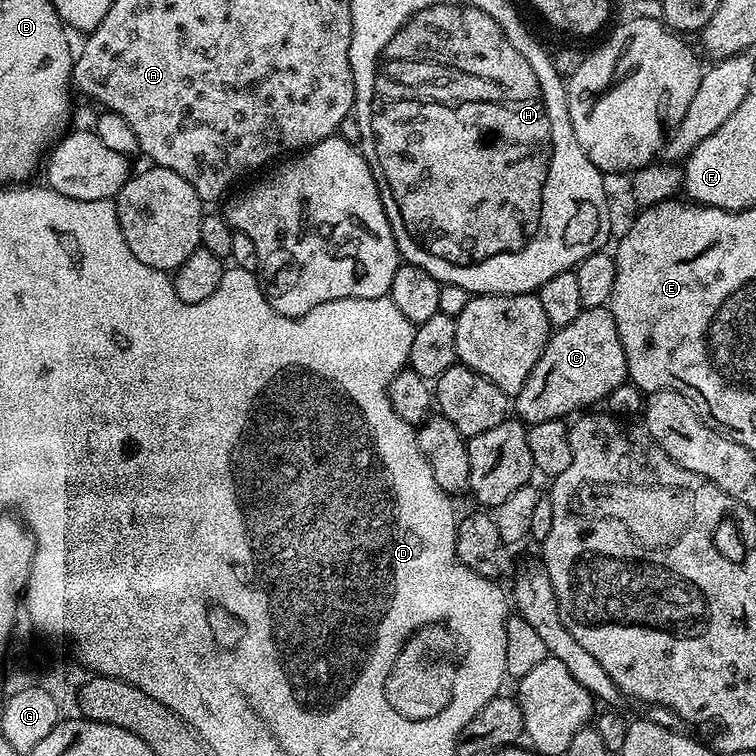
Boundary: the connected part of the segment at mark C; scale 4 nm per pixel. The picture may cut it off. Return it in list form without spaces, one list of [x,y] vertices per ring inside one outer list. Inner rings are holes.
[[[607,306],[584,308],[578,314],[578,318],[570,322],[570,326],[562,326],[549,335],[538,362],[534,362],[534,370],[530,370],[526,382],[514,398],[515,415],[528,426],[547,420],[571,417],[581,410],[591,409],[588,407],[598,403],[599,400],[600,403],[607,401],[608,395],[625,383],[627,375],[626,354],[622,350],[622,338],[618,338],[618,326],[614,322],[612,309]]]

